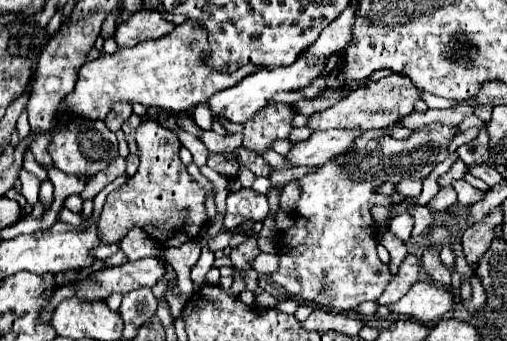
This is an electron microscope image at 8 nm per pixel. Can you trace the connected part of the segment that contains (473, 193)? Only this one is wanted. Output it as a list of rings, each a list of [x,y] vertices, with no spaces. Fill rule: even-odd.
[[[464,180],[454,182],[454,190],[458,192],[458,202],[460,202],[462,206],[476,204],[476,202],[480,202],[480,200],[486,196],[486,192],[482,192],[482,190],[478,190],[478,188],[470,186],[470,184],[468,184],[468,182],[464,182]]]

